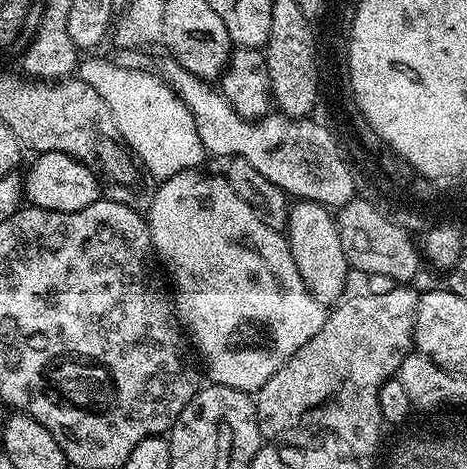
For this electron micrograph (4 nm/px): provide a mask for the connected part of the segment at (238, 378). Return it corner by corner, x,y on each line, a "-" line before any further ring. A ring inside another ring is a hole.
201,171
180,172
156,185
157,193
154,194
153,201
149,204
149,212
147,211
149,237
160,267
162,269
165,267
169,271
170,281
168,280
168,283
171,285
173,310
177,313
178,321
187,333
192,347
193,344
197,347
197,352
201,355
202,362
205,363
205,372
210,376
208,379
212,383
234,387
235,390
253,394
258,388
265,385
267,378
271,378
271,374
275,374
275,370
279,370
279,366
283,366
287,362
287,358
291,358
291,354
295,354
295,350
299,350
299,346
307,346
307,342
311,342
311,338
315,338
315,334
319,334
319,330
323,330
327,308
307,290
307,286
295,266
295,258
291,258
288,239
282,233
268,228
257,217
255,210
251,210
251,206
247,206
247,202
243,202
243,198
239,198
239,194
235,194
231,182
224,175
212,176
209,172

